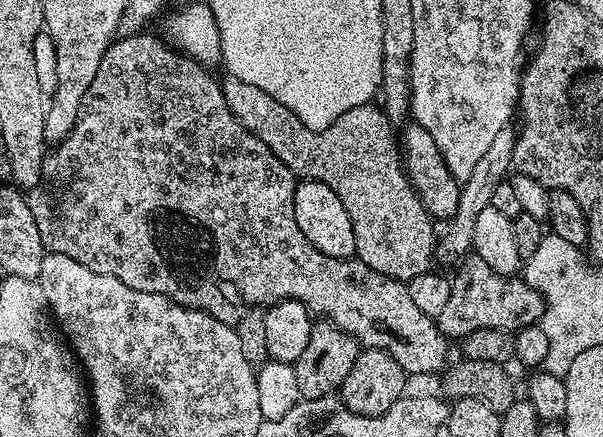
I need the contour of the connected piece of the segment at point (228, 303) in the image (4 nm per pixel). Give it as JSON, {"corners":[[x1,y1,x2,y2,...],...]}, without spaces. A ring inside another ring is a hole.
{"corners":[[144,31,134,35,123,35,112,41,101,59,101,67,97,67,97,75,93,75,93,83,89,83,81,99,73,131,69,131,66,139,52,148,55,149,52,153,50,150,44,156,39,184,26,190,29,211,33,211,33,219,37,223,37,232,41,235,44,250,57,255,69,255,69,259,77,259,77,263,81,263,81,267,89,267,89,271,121,279,125,287,165,295,176,305,207,313,213,319,229,326,234,326,243,316,245,306,266,307,276,305,279,301,300,301,316,318,326,319,338,329,352,333,360,346,380,349,393,355,393,359,397,359,397,363,407,374,442,374,449,364,449,339,439,329,436,318,425,315,425,311,420,311,413,304,404,282,373,271,364,261,330,257,317,251,317,247,313,247,313,243,305,239,301,227,297,227,293,211,297,184,295,174,289,171,289,167,285,167,285,163,281,163,281,159,277,159,277,155,273,155,273,151,269,151,269,147,265,147,265,143,261,143,261,139,257,139,257,135,241,127,239,120,229,111,229,103,225,103,222,84,211,78,212,70,208,66,199,64,186,53,180,53,162,36,150,37,149,34,150,32]]}

